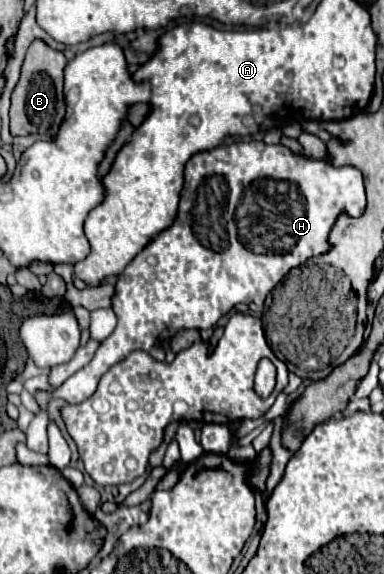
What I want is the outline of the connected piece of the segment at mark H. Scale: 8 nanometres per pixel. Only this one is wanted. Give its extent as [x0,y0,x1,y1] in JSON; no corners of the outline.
[26,139,364,453]

